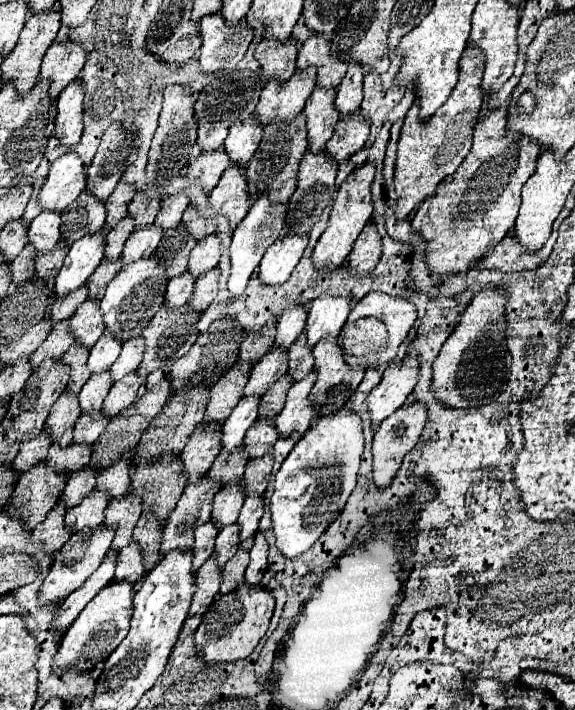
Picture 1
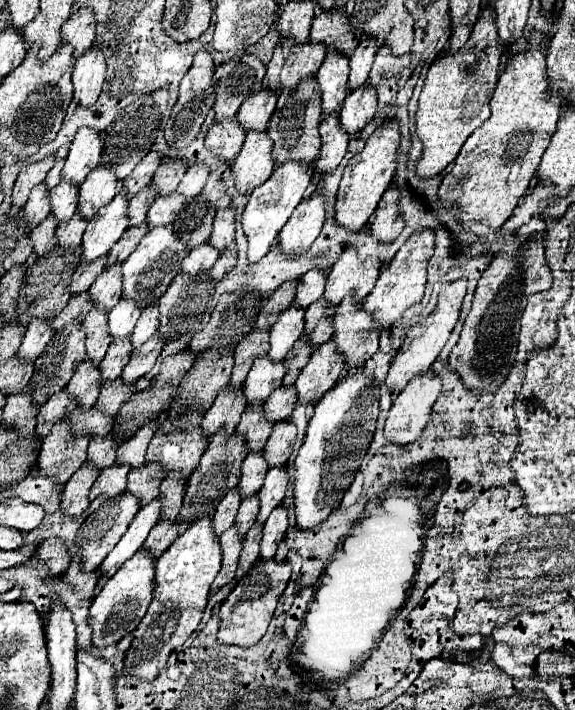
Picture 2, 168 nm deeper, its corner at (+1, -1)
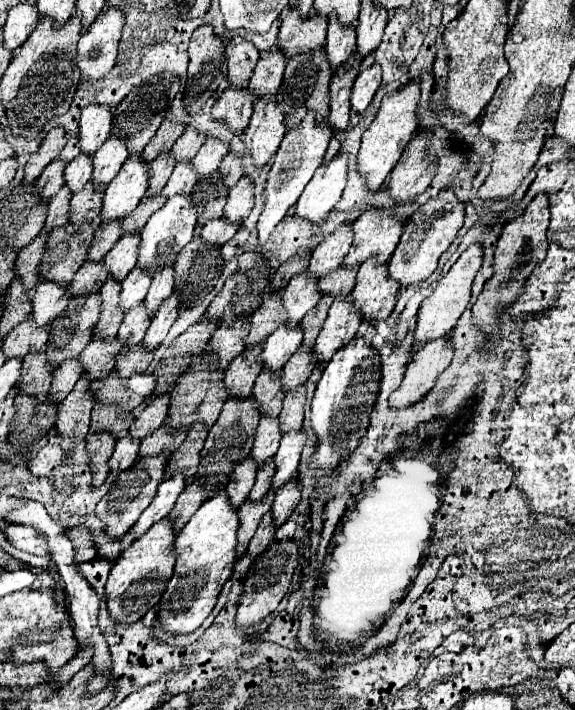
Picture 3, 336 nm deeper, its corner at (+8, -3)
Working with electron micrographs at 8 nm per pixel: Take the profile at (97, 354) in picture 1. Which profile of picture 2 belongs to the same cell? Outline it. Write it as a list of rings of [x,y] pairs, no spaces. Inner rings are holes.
[[[121,299],[111,311],[109,311],[109,329],[113,339],[123,339],[129,337],[135,323],[139,321],[141,315],[141,305],[135,303],[133,299]]]

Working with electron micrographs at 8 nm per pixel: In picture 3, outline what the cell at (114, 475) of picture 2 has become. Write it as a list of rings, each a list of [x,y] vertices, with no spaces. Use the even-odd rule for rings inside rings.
[[[122,437],[116,441],[116,447],[114,447],[114,453],[108,461],[110,469],[118,467],[118,471],[126,471],[134,465],[136,461],[136,455],[138,455],[138,447],[140,447],[140,441],[132,441],[132,437]]]

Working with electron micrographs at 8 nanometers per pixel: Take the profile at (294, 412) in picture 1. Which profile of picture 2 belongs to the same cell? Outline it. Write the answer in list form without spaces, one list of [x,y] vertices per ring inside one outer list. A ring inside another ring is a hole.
[[[333,339],[323,343],[319,351],[313,351],[311,361],[301,371],[295,381],[295,389],[299,393],[299,403],[317,403],[327,389],[331,389],[337,379],[343,375],[345,361],[339,351],[335,351]]]

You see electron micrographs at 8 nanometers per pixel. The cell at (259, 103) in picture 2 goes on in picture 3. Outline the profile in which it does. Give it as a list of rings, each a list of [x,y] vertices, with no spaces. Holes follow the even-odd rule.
[[[272,47],[268,53],[264,53],[254,69],[254,75],[250,77],[248,83],[248,93],[254,95],[256,99],[262,99],[266,95],[276,95],[280,83],[282,83],[282,73],[286,67],[284,55],[278,51],[278,47]]]

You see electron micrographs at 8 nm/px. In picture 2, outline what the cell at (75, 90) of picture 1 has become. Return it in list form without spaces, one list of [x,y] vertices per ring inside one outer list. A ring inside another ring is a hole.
[[[99,45],[89,47],[75,63],[73,71],[73,87],[75,87],[75,101],[83,107],[91,107],[105,83],[105,53]]]

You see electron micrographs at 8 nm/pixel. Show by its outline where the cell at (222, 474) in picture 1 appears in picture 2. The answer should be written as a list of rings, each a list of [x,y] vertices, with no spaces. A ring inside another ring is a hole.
[[[259,405],[259,407],[251,407],[251,411],[245,411],[241,415],[237,431],[245,435],[249,449],[257,451],[257,449],[263,449],[263,445],[267,443],[273,425],[275,423],[271,423],[271,419],[265,417],[263,405]]]

